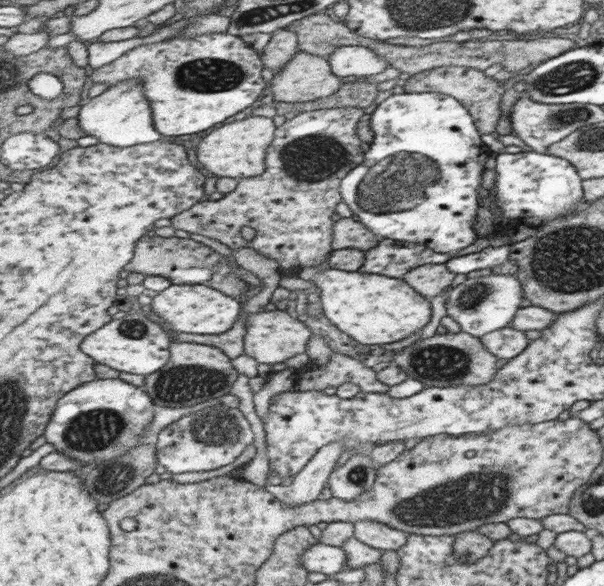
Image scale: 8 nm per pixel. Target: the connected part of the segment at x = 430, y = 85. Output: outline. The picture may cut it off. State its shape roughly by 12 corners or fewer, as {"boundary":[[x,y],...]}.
{"boundary":[[466,66],[405,76],[403,91],[443,93],[479,128],[498,123],[502,80]]}

